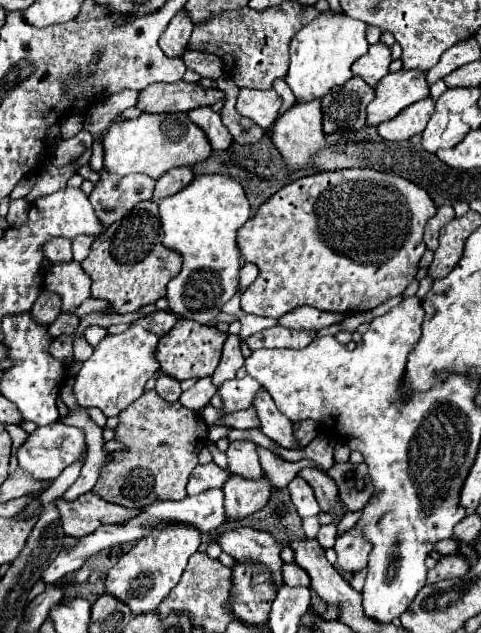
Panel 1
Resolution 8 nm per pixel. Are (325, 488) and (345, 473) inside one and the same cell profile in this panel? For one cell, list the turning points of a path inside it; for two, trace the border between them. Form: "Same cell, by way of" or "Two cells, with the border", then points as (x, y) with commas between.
Two cells, with the border (327, 473), (328, 476), (332, 478), (332, 480), (336, 483), (339, 499)

